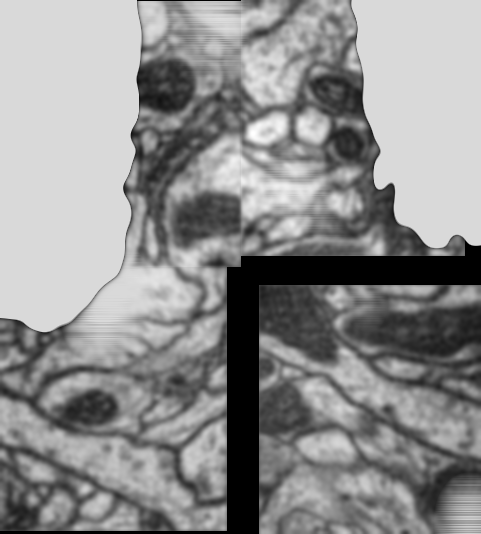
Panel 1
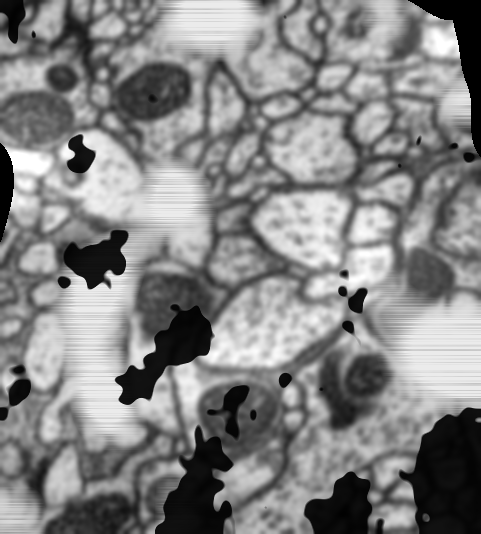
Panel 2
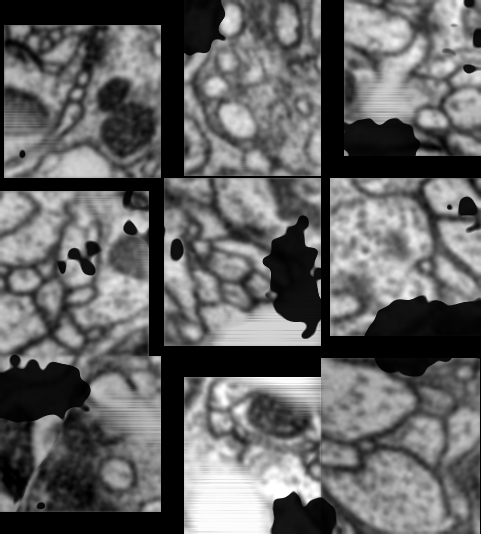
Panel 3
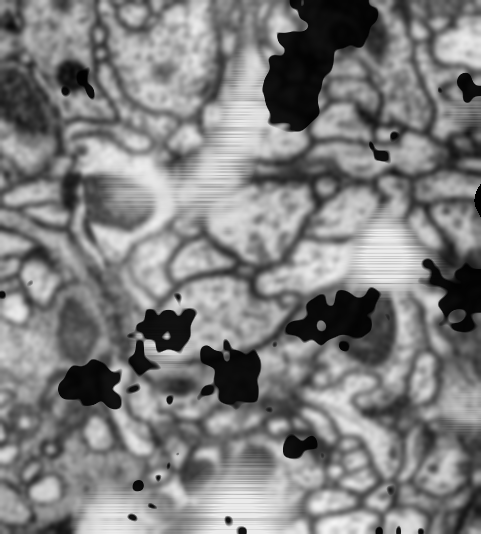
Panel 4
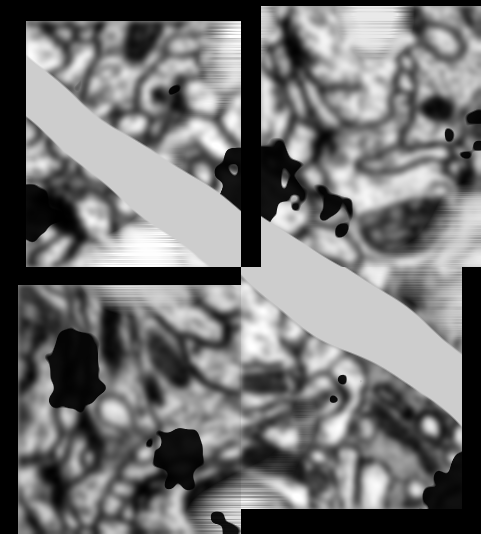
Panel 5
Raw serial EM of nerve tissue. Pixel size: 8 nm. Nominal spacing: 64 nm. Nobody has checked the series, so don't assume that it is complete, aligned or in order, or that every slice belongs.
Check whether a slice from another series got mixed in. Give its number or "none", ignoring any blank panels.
1

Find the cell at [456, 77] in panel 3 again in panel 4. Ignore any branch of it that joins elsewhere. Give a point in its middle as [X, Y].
[368, 99]

